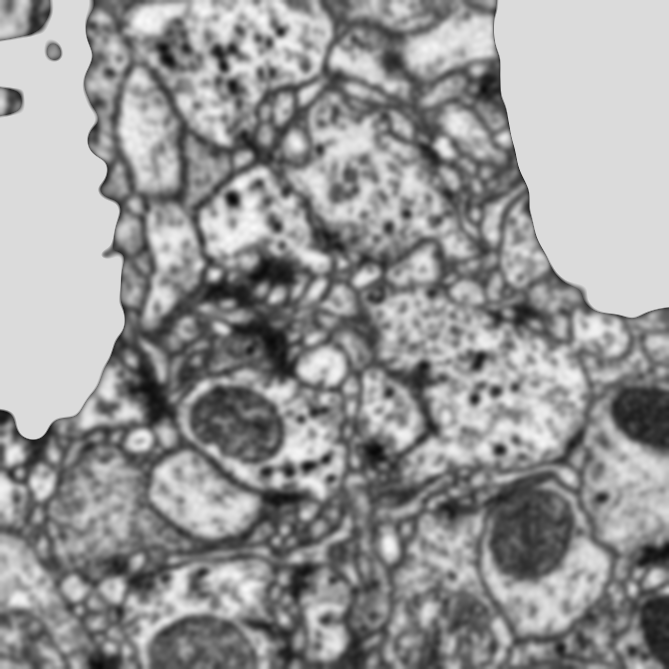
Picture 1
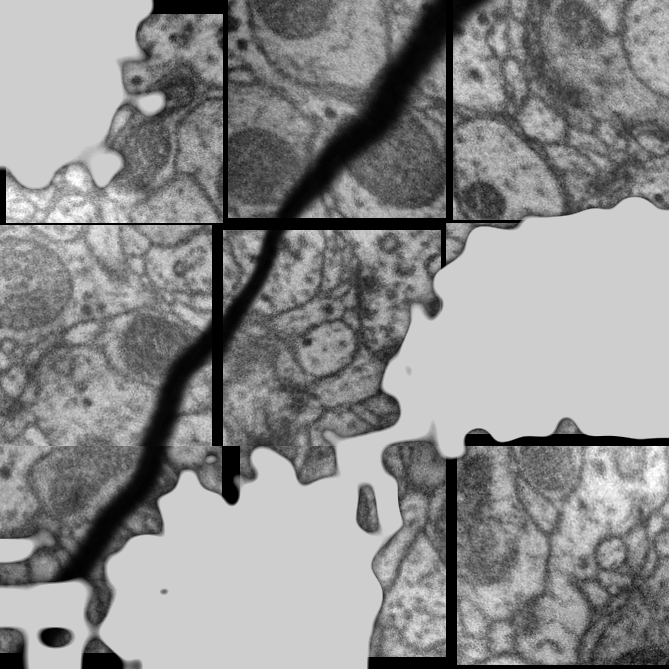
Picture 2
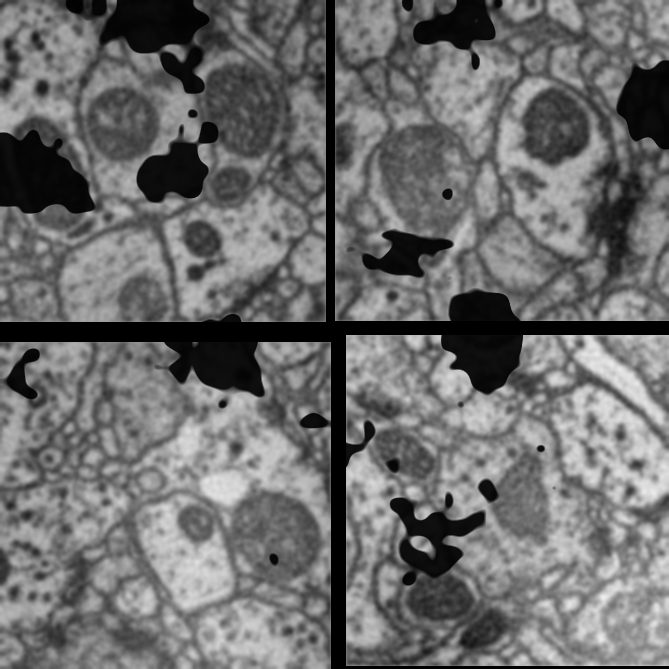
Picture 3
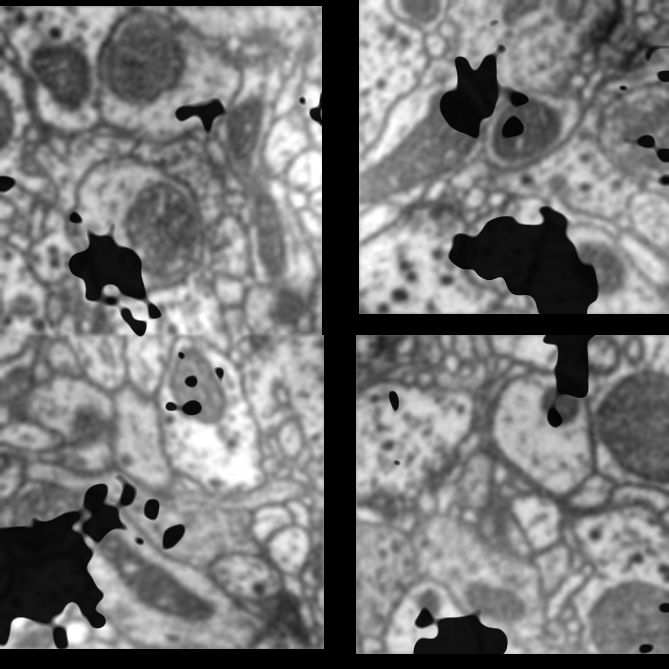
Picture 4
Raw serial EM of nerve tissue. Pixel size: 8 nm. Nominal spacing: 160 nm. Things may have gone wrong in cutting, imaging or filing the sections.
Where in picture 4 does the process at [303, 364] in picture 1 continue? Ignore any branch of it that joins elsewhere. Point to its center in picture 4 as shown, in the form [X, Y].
[287, 552]

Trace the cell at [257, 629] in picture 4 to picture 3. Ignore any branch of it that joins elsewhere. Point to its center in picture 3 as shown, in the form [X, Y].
[148, 407]

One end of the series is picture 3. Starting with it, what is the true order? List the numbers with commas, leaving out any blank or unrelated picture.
3, 2, 4, 1

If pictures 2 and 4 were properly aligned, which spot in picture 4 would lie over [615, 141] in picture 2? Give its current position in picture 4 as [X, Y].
[455, 508]

